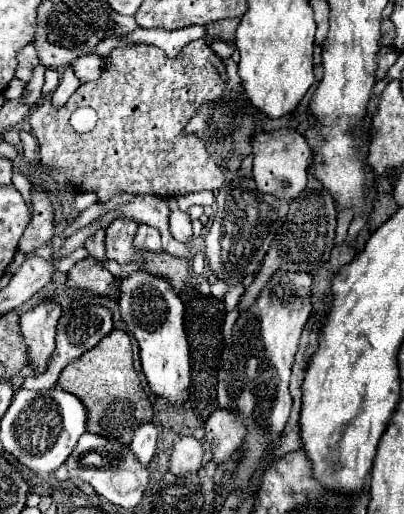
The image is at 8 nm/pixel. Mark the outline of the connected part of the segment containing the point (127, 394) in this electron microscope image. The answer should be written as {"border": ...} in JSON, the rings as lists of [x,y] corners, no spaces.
{"border":[[[114,329],[102,345],[96,345],[90,353],[78,357],[78,361],[66,365],[60,373],[58,387],[76,395],[86,405],[86,431],[120,441],[122,445],[130,445],[134,431],[152,419],[150,401],[132,365],[132,345],[126,331]]]}

